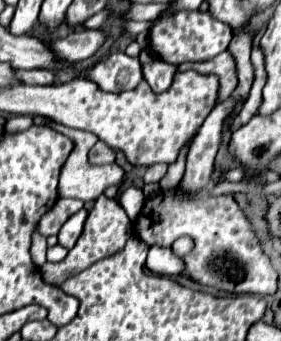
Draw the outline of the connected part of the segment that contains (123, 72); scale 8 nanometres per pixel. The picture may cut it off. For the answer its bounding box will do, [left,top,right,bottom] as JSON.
[83,52,143,92]

